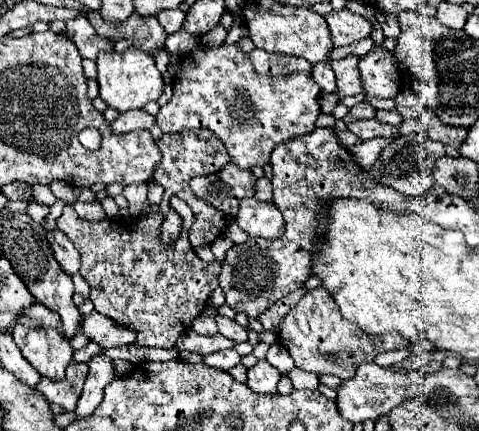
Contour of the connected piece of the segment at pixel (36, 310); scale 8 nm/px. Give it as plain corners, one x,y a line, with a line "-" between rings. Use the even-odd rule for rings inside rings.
35,302
33,306
25,308
19,316
17,316
17,322
19,324
25,324
25,326
31,326
31,328
37,328
37,326
53,326
57,330
61,330
61,322
57,318
57,314
49,312
49,308
45,308
43,304

